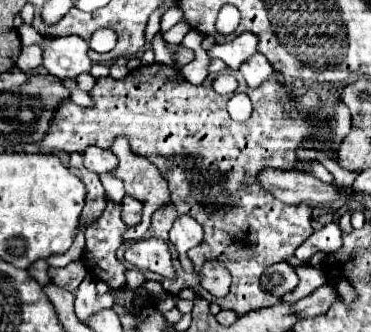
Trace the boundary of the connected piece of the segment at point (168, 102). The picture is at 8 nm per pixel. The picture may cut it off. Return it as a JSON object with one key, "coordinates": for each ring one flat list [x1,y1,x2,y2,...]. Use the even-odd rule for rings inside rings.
{"coordinates":[[144,65,136,71,130,71,124,79,112,79,112,77,104,77,98,79,94,89,90,91,92,99,96,101,94,109,84,109,74,105,72,101,64,101,58,111,56,111,56,121,52,123,50,133,46,135,46,139,42,143,38,143,40,147,44,147,46,151,58,153,72,153,72,151,84,151,90,145,102,147,102,149,110,149,110,143,114,141,114,137,126,137,130,141,130,147,134,153,144,155,146,159,150,159,150,163,154,163,158,167,158,171,162,173,162,177,168,181,168,189,170,189,170,197,172,197,172,215,164,215,162,219,162,207,154,211,152,215,152,227,148,229,146,235,152,237,162,237,166,239,166,231,172,223,172,219,176,219,178,215,192,215,204,229,210,229,210,235,206,233,204,241,194,247,190,251,190,259,194,269,188,273,178,265,178,259,174,257,176,263,176,279,162,279,160,275,152,275,150,281,158,281,168,293,178,295,184,287,190,287,196,291,196,295,202,295,202,287,198,287,198,271,202,267,202,263,210,257,218,257,224,259,226,267,236,275,236,279,232,281,230,293,224,299,216,299,212,295,202,295,212,303,220,303,222,309,230,309,236,315,246,315,250,311,262,309,262,307,272,307,278,305,281,299,273,297,272,294,264,292,260,289,258,281,260,275,264,273,266,267,280,263,280,261,288,261,296,247,306,241,312,235,312,207,308,203,298,203,298,205,288,205,278,201,272,193,260,189,258,183,258,173,262,169,282,169,282,171,296,171,298,169,298,157,296,151,298,149,318,149,318,139,314,137,312,131,312,117,320,117,318,109,296,109,290,105,290,95,284,87,284,83,276,77,266,79,260,87,250,89,242,77,240,71,234,71,234,77,240,81,238,91,244,91,250,95,254,111,252,117,246,123,236,123,230,119,228,111,226,111,226,103,230,99,230,95,218,95,212,89,212,79,206,79,202,85,192,85,186,79,180,77,176,67,168,67,168,65]]}

